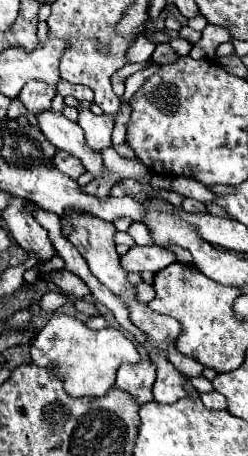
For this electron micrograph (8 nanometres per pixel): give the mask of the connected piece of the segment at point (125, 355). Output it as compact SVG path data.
M51 315L31 343L31 363L37 367L53 367L63 381L63 389L71 397L103 397L113 387L119 365L135 365L139 361L137 347L119 329L105 327L101 331L91 331L83 321L69 315Z

